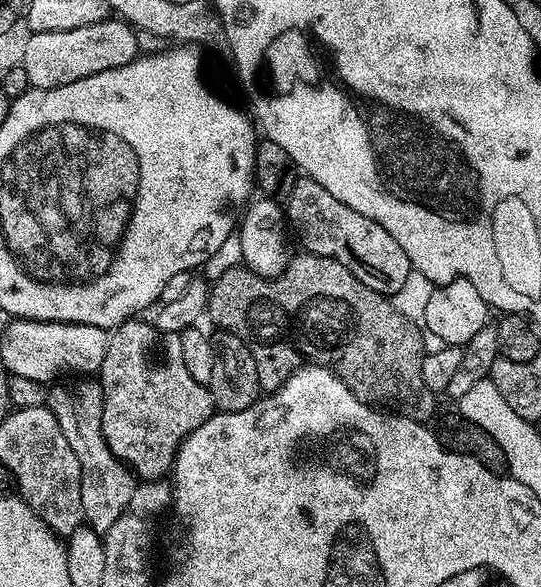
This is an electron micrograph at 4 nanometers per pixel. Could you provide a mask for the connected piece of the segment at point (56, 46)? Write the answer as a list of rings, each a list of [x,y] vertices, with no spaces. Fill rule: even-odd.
[[[109,17],[94,25],[82,25],[82,29],[29,34],[27,38],[22,66],[26,69],[26,77],[32,87],[70,85],[70,81],[82,81],[82,77],[90,77],[94,73],[118,69],[138,58],[137,32],[132,24],[119,17]]]

